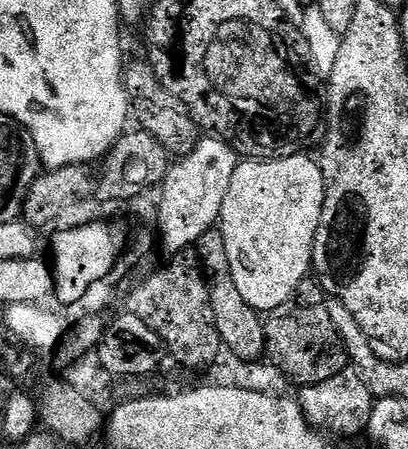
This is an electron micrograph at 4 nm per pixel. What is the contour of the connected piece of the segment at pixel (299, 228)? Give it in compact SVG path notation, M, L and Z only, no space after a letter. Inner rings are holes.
M312 156L272 157L270 161L245 159L231 178L219 228L227 243L235 287L252 309L268 315L297 296L297 289L313 268L313 240L325 202L325 180Z

